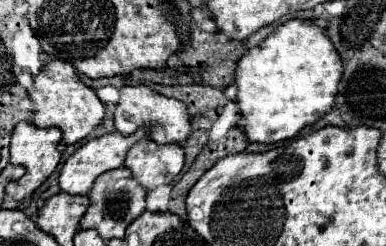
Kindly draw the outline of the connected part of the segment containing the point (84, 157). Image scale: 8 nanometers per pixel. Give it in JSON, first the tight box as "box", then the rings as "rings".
{"box":[60,126,150,194],"rings":[[[140,126],[134,134],[118,134],[118,132],[112,132],[112,134],[104,134],[100,138],[92,138],[88,140],[84,146],[80,146],[62,166],[62,172],[60,172],[60,188],[68,194],[88,194],[94,186],[94,180],[108,172],[108,170],[114,170],[114,168],[122,168],[124,166],[124,160],[126,160],[126,154],[130,150],[130,146],[134,146],[134,142],[138,140],[148,140],[150,138],[150,128],[148,126]]]}

